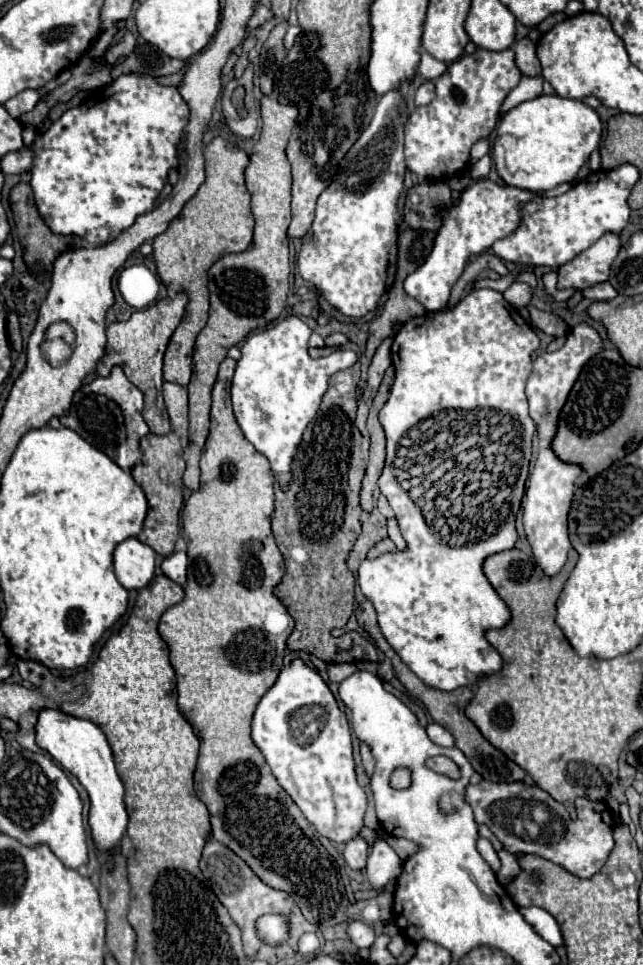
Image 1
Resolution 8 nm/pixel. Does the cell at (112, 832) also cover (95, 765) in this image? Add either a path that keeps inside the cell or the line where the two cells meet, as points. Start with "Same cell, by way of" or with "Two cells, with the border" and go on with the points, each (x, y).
Same cell, by way of (111, 831), (108, 808)

